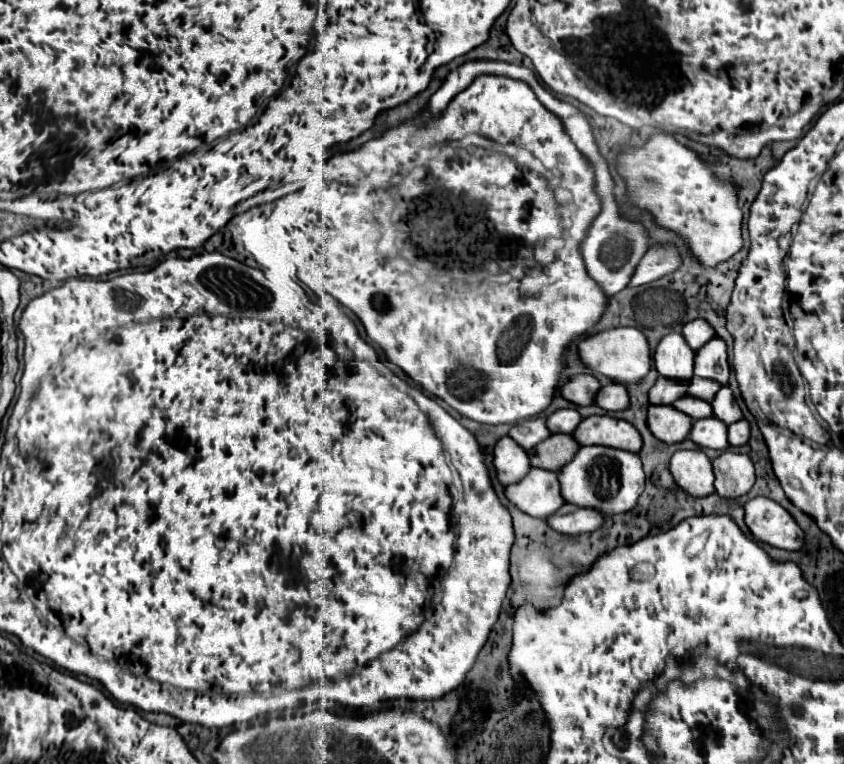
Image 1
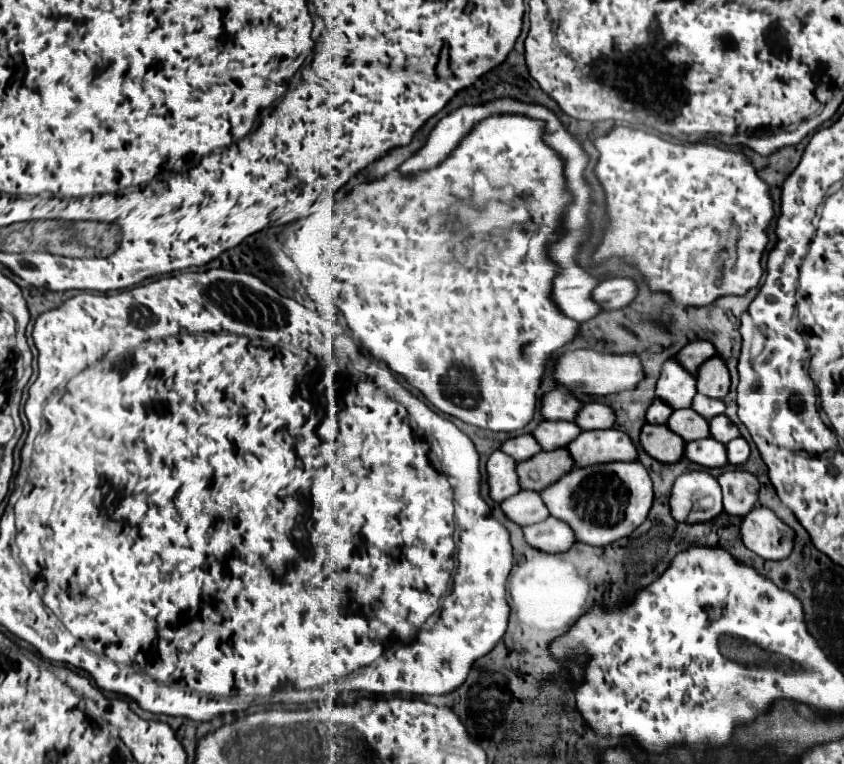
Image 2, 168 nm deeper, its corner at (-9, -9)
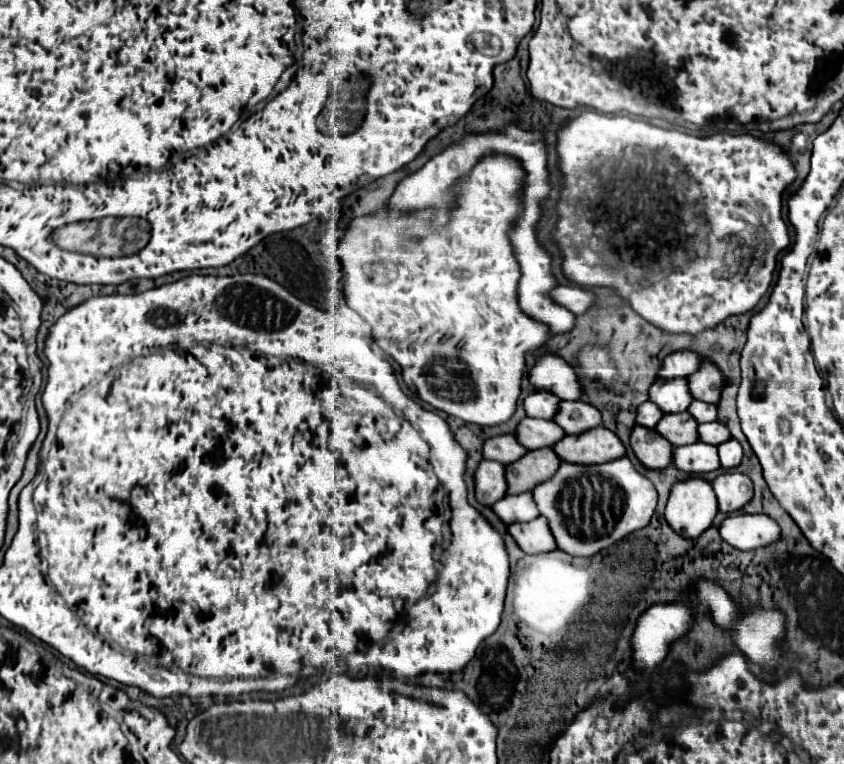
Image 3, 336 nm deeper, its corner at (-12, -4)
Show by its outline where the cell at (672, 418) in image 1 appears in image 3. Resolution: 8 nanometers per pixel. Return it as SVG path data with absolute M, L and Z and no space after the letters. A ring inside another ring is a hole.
M635 425L631 433L631 449L649 469L665 469L673 463L673 445L655 429Z

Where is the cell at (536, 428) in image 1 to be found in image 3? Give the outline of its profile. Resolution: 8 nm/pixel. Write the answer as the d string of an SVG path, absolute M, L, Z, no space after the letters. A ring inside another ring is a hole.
M499 435L483 445L483 457L485 459L495 459L505 465L521 459L527 453L527 449L517 441L515 435Z

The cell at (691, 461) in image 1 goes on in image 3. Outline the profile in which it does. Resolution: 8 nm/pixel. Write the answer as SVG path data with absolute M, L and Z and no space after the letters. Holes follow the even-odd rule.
M701 477L677 481L665 509L665 519L683 537L701 535L719 513L713 485Z

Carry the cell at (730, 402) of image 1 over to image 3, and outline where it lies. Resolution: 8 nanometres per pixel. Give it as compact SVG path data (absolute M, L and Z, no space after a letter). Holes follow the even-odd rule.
M721 421L701 423L699 425L699 439L703 443L709 443L709 445L721 445L721 443L731 439L731 433L729 433L727 425L723 425Z

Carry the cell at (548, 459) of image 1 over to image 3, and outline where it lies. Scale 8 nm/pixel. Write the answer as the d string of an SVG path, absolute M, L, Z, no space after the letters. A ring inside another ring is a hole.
M551 447L527 451L525 457L507 465L505 477L509 485L509 495L533 491L541 481L551 479L561 465L561 459Z

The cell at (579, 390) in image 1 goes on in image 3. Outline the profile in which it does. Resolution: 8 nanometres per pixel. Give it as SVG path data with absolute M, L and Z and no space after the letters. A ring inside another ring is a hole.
M545 389L533 391L523 401L527 417L539 417L539 419L553 419L559 411L559 403L561 403L561 399Z

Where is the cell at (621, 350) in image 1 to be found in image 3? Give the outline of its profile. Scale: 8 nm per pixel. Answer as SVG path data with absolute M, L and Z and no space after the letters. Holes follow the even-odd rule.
M545 353L529 371L529 381L535 389L549 389L561 399L581 399L583 385L571 363L563 357Z

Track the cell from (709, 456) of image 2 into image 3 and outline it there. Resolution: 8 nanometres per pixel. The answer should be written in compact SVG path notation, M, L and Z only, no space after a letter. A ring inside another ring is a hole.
M697 441L693 445L683 445L677 447L673 451L673 463L689 473L689 475L699 475L699 473L707 473L707 471L715 471L719 469L719 455L717 455L717 447Z

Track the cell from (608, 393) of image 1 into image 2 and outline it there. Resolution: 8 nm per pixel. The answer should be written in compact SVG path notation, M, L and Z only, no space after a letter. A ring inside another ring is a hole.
M590 402L578 410L574 422L580 426L580 430L606 430L614 426L614 412L606 404Z

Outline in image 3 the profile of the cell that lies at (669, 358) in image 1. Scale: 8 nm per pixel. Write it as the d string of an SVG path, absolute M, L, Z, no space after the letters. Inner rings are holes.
M683 377L657 379L649 389L649 399L657 403L663 413L681 413L693 401L689 383Z

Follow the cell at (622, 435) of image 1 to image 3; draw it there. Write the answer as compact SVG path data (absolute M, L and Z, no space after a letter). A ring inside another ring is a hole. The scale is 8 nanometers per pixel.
M605 427L589 429L577 437L567 435L567 437L563 437L563 441L557 441L557 445L553 445L553 449L563 461L579 463L579 465L613 461L617 457L625 457L625 453L627 453L621 439Z

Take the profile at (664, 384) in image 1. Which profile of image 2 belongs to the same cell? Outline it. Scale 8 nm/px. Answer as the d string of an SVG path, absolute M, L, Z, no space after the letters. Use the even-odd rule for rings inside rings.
M656 398L650 404L650 408L646 410L646 422L648 424L666 424L666 420L670 418L670 414L672 414L672 408L666 406L662 400Z

